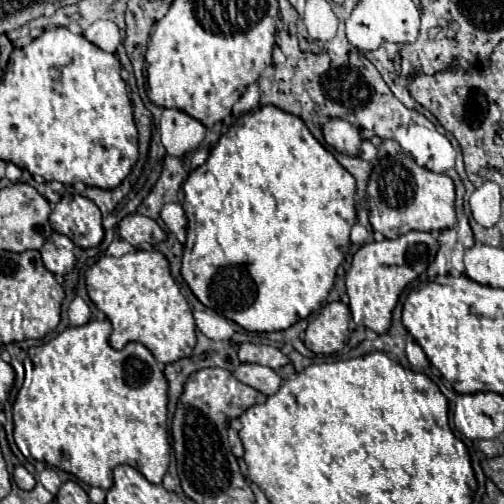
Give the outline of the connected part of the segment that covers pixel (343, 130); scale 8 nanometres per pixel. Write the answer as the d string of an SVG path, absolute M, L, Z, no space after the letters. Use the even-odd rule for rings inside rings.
M332 118L326 120L322 124L322 134L328 146L332 146L336 152L348 154L348 156L356 156L360 150L360 130L352 124L348 124L346 120L340 118Z

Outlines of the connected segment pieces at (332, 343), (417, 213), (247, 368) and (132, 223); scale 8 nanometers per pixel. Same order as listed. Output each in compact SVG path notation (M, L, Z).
M330 302L310 320L304 336L304 344L314 354L340 352L348 342L350 308L342 302Z
M396 154L380 158L368 180L370 224L386 238L398 238L410 230L440 232L456 224L454 182L446 174L434 174L420 168L410 156Z
M240 364L236 370L234 370L234 376L246 384L246 386L252 386L254 390L270 396L274 392L278 392L280 388L280 376L268 368L268 366L260 366L260 364Z
M136 212L122 218L118 224L118 234L134 248L150 248L166 240L166 232L158 226L158 222Z

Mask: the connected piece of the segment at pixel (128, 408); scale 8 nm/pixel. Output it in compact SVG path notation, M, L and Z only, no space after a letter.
M90 320L84 326L76 326L76 328L66 328L64 332L60 332L56 338L52 338L50 342L42 344L42 346L32 346L28 350L27 357L33 364L32 381L28 389L22 388L16 396L16 402L13 405L13 422L14 422L14 439L21 453L28 460L36 460L46 462L54 468L60 468L64 472L74 474L78 480L82 480L88 486L98 486L108 490L113 485L112 470L120 464L128 464L132 468L136 468L140 474L144 474L144 478L152 484L160 484L162 476L168 470L168 462L170 462L170 444L168 444L168 434L166 434L166 420L168 420L168 382L164 378L164 372L160 370L156 358L152 356L152 352L142 346L140 342L130 342L126 348L122 350L114 350L108 344L108 336L112 332L112 326L108 320Z

